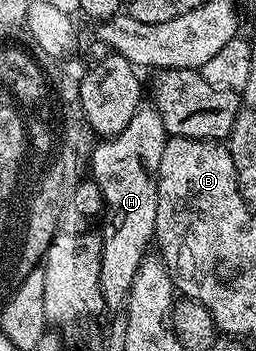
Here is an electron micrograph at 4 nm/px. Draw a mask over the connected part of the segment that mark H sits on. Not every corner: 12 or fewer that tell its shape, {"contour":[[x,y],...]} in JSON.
{"contour":[[144,105],[92,148],[100,288],[123,308],[156,238],[169,138]]}

